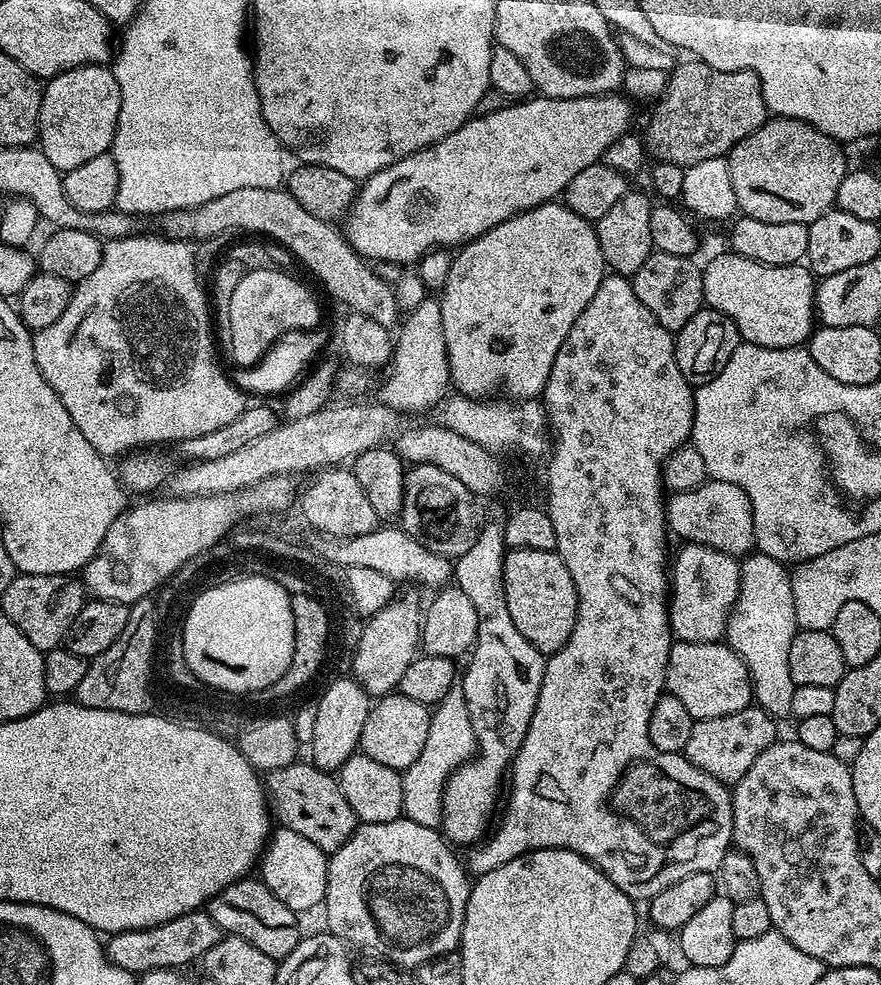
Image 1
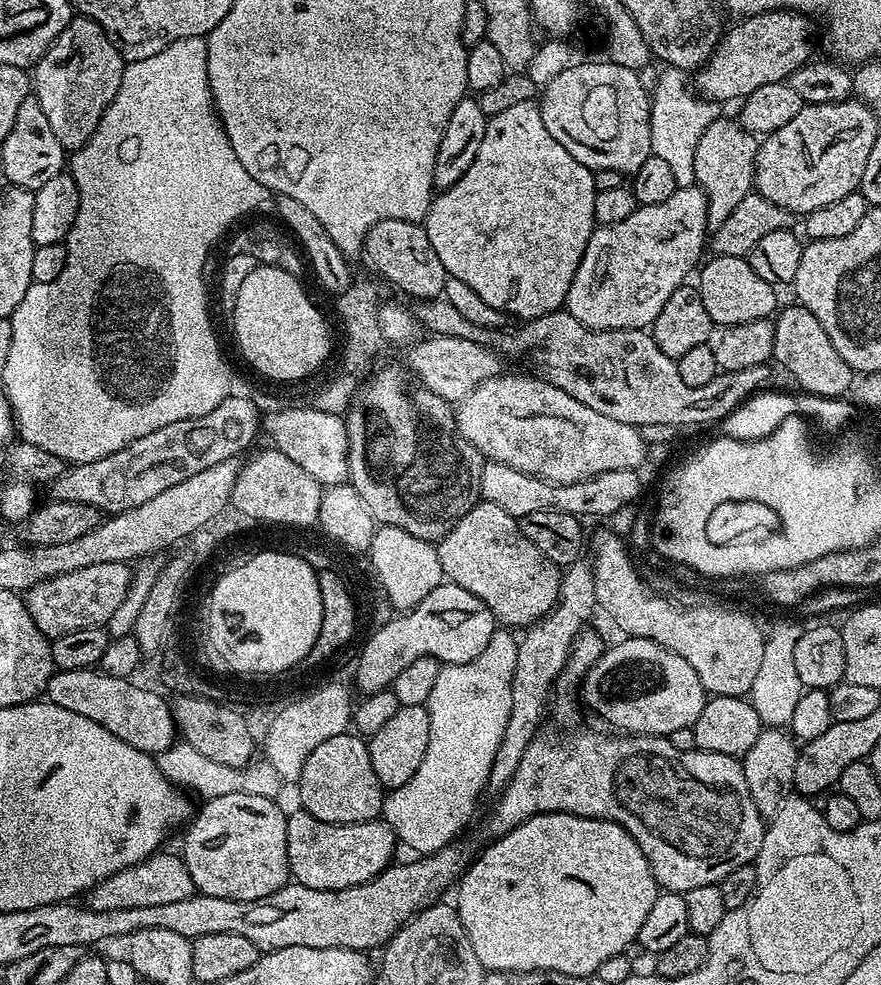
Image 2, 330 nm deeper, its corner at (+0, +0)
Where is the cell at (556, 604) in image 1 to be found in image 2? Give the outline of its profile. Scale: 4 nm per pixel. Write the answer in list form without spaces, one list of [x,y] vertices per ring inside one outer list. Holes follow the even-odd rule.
[[[476,504],[442,537],[436,549],[445,581],[470,590],[474,598],[482,598],[497,621],[509,629],[524,630],[535,624],[560,597],[561,565],[542,555],[538,546],[522,534],[519,519],[501,506]]]

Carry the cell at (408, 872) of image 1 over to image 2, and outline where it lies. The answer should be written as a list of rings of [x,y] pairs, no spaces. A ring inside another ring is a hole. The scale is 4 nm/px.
[[[297,810],[297,812],[289,811],[287,813],[288,821],[286,822],[286,854],[288,855],[288,871],[291,879],[295,883],[302,886],[310,886],[310,890],[346,890],[350,886],[358,886],[359,884],[365,884],[368,880],[373,880],[379,872],[383,872],[385,868],[389,867],[393,863],[394,857],[392,857],[392,851],[398,848],[398,841],[396,839],[396,831],[388,825],[388,823],[382,819],[377,818],[375,820],[367,820],[361,824],[331,824],[330,822],[322,822],[318,818],[314,818],[310,813],[303,810]]]

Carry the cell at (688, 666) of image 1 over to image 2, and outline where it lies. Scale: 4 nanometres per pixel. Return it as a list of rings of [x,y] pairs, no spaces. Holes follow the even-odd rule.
[[[628,636],[624,638],[621,644],[616,644],[609,647],[598,658],[598,662],[584,675],[582,681],[582,693],[584,692],[584,700],[588,703],[588,708],[592,712],[597,712],[602,719],[608,724],[613,724],[613,729],[619,730],[624,734],[635,734],[638,736],[663,736],[667,738],[674,730],[682,730],[683,728],[690,728],[695,724],[698,714],[702,714],[704,709],[704,702],[706,693],[702,682],[698,678],[698,674],[694,670],[694,666],[690,666],[690,662],[686,662],[686,658],[682,658],[678,654],[674,654],[670,650],[666,650],[662,646],[658,646],[654,641],[647,640],[646,638],[638,638],[637,636]]]

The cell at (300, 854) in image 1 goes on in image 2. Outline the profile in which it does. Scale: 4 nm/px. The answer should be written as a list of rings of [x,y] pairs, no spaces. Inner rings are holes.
[[[232,793],[222,797],[205,799],[201,808],[191,817],[184,836],[182,855],[190,878],[201,896],[234,898],[235,900],[257,900],[274,894],[289,883],[288,855],[286,854],[285,809],[280,809],[275,799],[259,797],[257,794]]]

